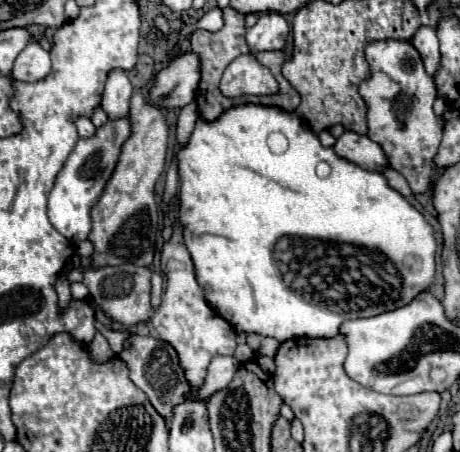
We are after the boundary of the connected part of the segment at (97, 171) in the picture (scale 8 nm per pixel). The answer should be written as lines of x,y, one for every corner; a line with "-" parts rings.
129,116
107,120
107,124
97,128
93,136
79,138
73,152
65,160
61,172
57,174
55,186
49,194
49,220
55,226
55,230
63,234
67,240
81,242
87,238
87,232
91,232
91,204
95,204
99,192
103,192
103,184
107,184
111,172
115,170
121,146
127,140
127,130
131,130

